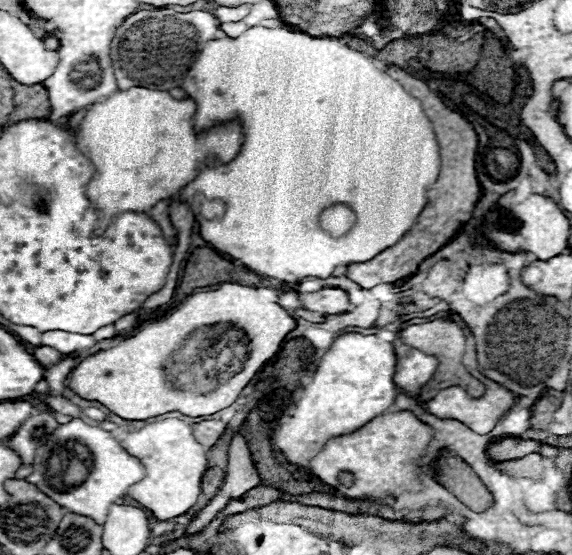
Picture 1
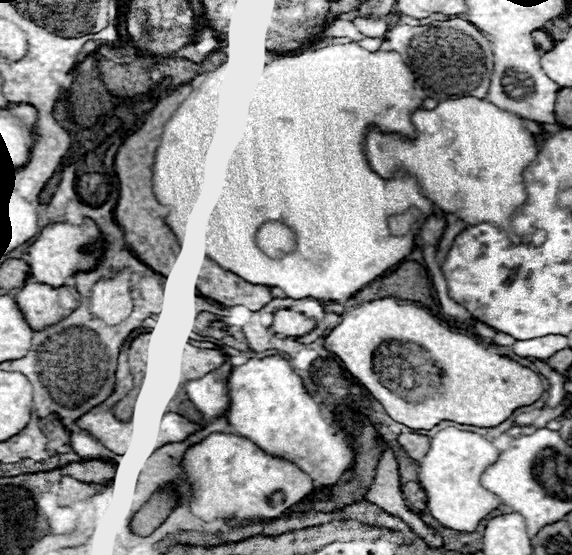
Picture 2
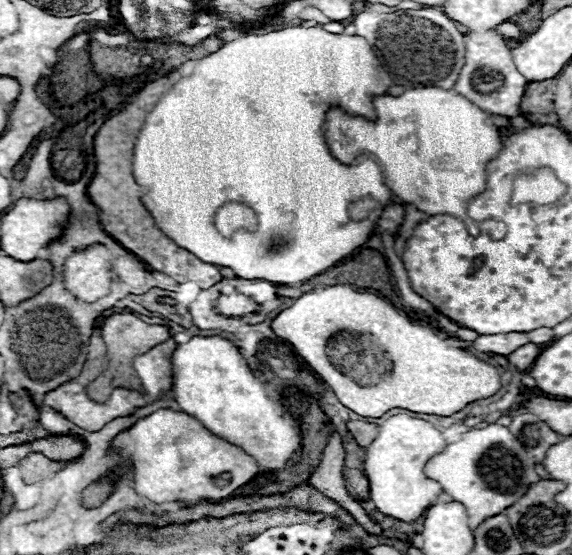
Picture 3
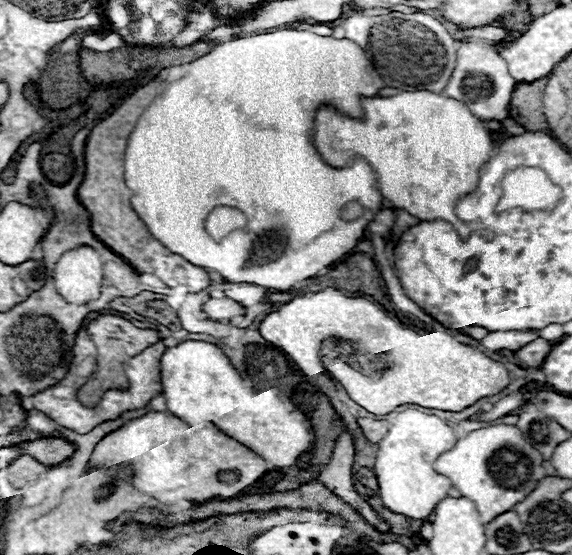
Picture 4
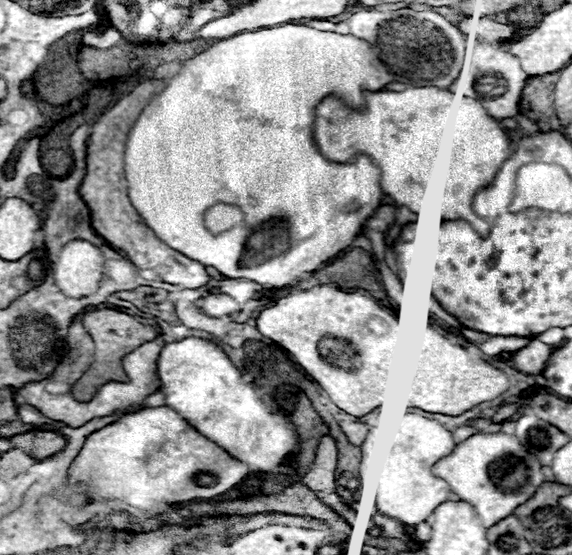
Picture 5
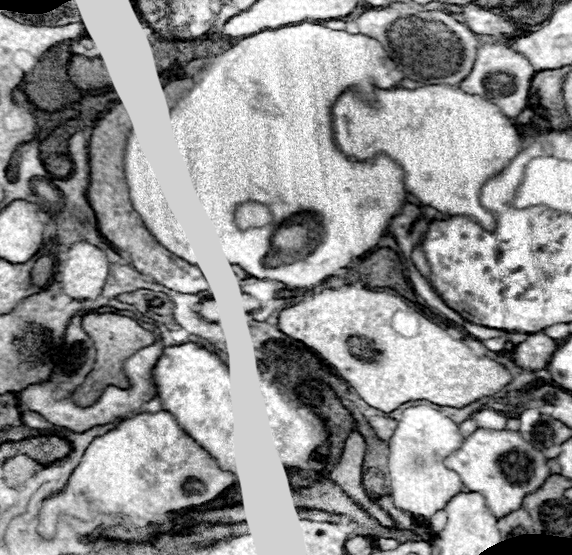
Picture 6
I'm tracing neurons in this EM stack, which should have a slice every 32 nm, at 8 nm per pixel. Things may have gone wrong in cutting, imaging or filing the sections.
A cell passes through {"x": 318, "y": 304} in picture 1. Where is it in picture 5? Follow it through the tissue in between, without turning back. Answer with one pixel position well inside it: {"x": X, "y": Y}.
{"x": 215, "y": 304}

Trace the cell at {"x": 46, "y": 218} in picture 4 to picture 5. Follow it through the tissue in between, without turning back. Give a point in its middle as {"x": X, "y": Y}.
{"x": 10, "y": 231}

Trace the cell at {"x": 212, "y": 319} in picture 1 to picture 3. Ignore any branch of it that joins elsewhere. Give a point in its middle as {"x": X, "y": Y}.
{"x": 426, "y": 377}

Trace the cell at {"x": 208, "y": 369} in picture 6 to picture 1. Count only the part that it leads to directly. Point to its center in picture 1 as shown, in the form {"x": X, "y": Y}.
{"x": 354, "y": 382}

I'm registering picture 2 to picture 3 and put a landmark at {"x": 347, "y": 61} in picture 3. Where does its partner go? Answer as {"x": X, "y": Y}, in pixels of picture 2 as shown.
{"x": 383, "y": 76}

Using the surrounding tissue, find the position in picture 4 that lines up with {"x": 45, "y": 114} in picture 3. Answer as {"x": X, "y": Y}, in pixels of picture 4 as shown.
{"x": 35, "y": 117}

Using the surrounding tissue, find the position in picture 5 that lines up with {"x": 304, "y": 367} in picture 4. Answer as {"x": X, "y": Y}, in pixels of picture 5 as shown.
{"x": 303, "y": 362}

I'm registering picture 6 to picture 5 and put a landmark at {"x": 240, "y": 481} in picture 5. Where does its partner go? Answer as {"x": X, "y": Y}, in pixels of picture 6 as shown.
{"x": 226, "y": 488}

